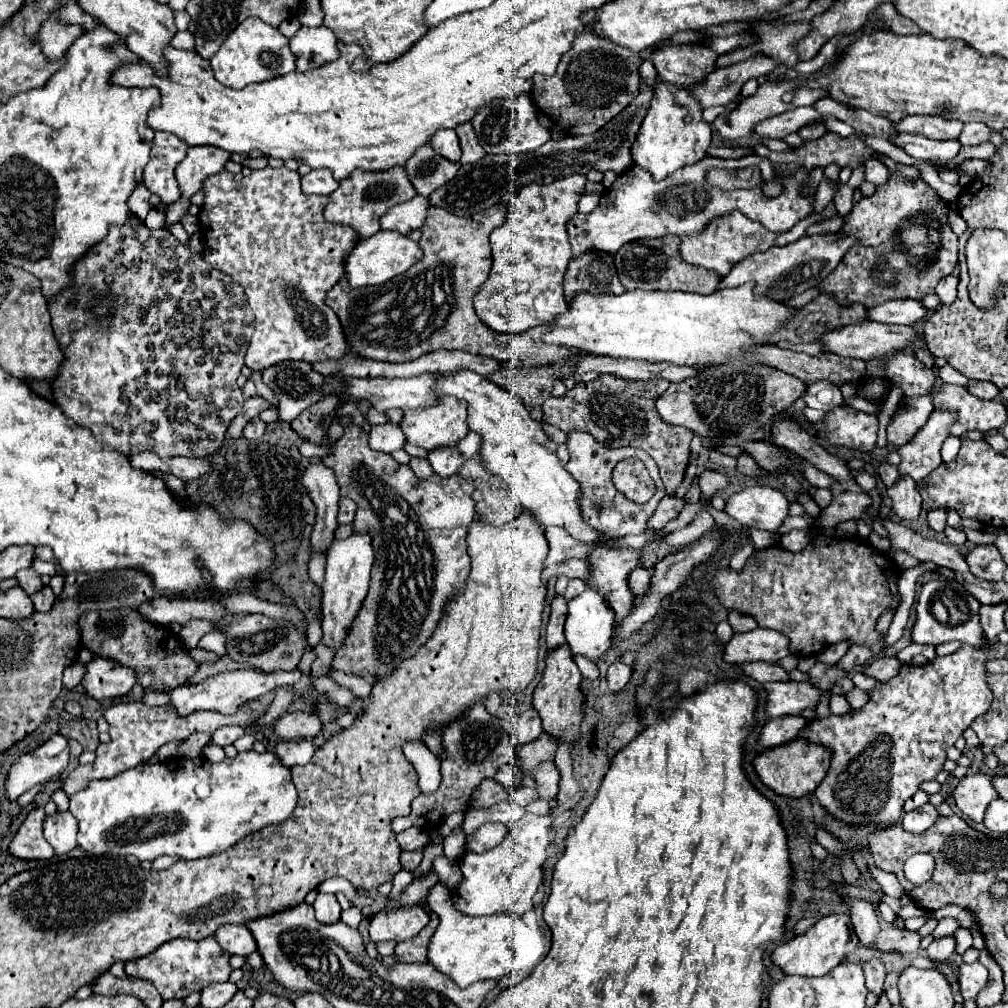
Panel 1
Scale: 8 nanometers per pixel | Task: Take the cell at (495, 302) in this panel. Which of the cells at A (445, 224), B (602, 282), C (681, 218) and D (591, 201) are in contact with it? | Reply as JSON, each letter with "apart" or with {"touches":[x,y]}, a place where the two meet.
{"A":{"touches":[487,279]},"B":{"touches":[563,285]},"C":{"touches":[567,235]},"D":{"touches":[579,201]}}

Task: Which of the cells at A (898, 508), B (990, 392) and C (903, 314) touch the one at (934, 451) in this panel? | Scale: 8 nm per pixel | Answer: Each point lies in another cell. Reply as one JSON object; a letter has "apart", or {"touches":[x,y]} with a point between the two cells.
{"A":{"touches":[910,477]},"B":"apart","C":"apart"}

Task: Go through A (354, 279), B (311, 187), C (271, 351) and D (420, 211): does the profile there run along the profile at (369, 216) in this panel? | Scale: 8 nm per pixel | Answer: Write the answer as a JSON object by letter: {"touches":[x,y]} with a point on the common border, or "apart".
{"A":{"touches":[370,236]},"B":{"touches":[334,190]},"C":{"touches":[339,223]},"D":{"touches":[393,207]}}

